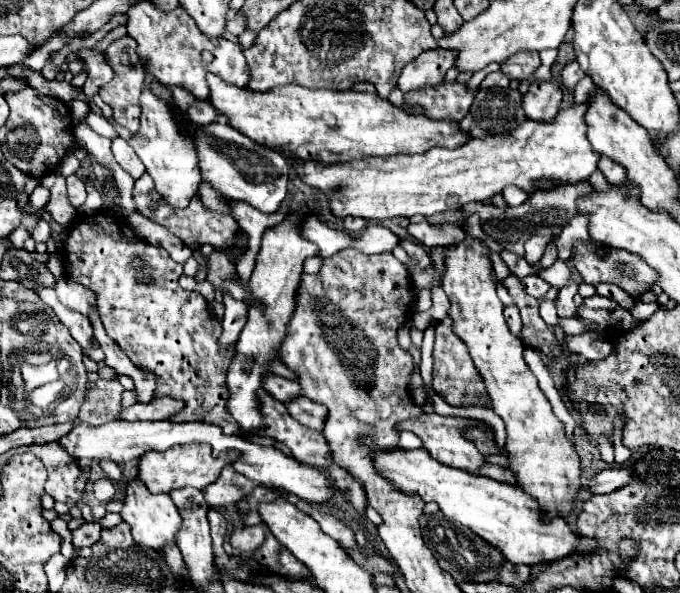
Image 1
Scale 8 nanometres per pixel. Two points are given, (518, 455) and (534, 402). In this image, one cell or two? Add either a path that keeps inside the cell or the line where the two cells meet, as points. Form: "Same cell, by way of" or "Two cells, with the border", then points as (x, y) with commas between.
Same cell, by way of (535, 430)

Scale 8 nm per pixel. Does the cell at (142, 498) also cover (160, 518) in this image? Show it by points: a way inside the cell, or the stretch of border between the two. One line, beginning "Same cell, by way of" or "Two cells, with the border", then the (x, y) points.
Same cell, by way of (153, 507)

